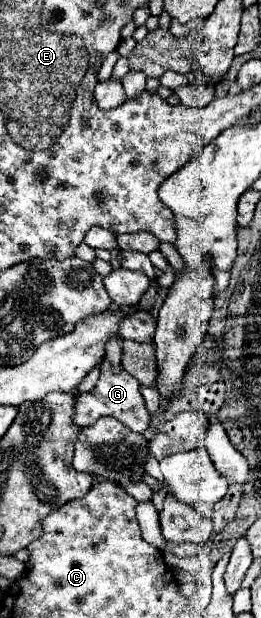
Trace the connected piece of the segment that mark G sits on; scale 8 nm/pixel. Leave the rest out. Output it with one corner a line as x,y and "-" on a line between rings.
109,361
101,363
101,377
99,377
97,387
91,393
77,395
73,421
79,427
91,427
91,425
97,423
97,419
101,419
105,415
115,417
117,421
121,421
123,425
127,425
135,433
143,433
149,427
149,421
151,421
151,415
145,407
141,393
139,393
139,381
135,377
131,377
127,371
113,373
111,367
109,367

